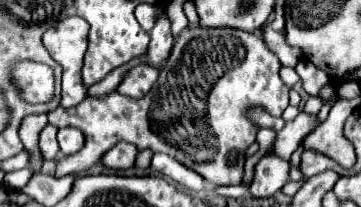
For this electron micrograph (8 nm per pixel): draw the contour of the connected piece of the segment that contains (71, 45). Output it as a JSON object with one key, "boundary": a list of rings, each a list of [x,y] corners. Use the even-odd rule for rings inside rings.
{"boundary":[[[79,16],[65,18],[55,28],[47,30],[43,44],[51,58],[63,66],[63,92],[61,106],[77,106],[87,96],[87,86],[81,80],[83,54],[87,50],[89,24]]]}

